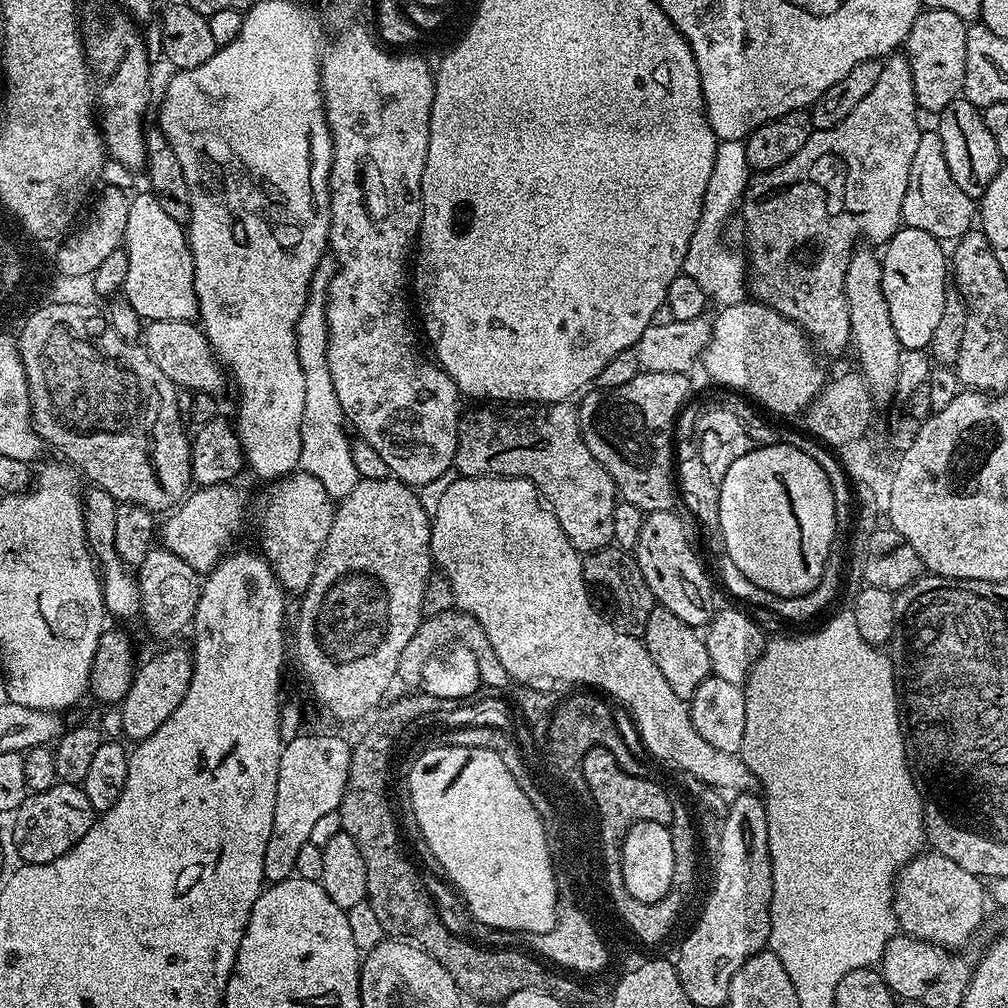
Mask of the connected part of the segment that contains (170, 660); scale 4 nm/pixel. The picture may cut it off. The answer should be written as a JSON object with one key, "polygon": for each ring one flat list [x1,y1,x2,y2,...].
{"polygon":[[187,647,168,648,165,652,157,654,153,660,142,663,135,669,132,684,127,694,118,704,120,709,120,728,132,739,139,742,150,738,178,710,178,702,186,698,190,690,190,678,192,677,192,654]]}

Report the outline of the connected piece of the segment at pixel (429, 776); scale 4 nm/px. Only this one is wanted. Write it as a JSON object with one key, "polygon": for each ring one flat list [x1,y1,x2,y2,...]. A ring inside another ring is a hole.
{"polygon":[[436,744,431,746,407,769,410,802,413,804,413,812,417,818,417,824,421,830,421,836,425,840,431,858,440,863,440,868,445,872,451,887,458,893,461,901,472,911,472,916,476,920,481,920,488,928,500,928,508,933,511,928,548,928,552,925,552,872,548,872,548,860,552,857,548,852,547,838,542,835,541,822,538,811,534,810,534,805,530,798,524,796,524,792,517,783,509,779,506,766,494,750,482,750,481,748,471,748,470,746,442,746]]}

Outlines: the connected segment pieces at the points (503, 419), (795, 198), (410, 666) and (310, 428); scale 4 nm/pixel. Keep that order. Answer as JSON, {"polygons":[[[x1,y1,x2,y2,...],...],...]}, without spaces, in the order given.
{"polygons":[[[575,403,504,406,501,412,476,412,463,421,454,468,461,477,520,476,531,480,554,510,566,538,581,554,600,552,614,541,616,484,590,454,580,432]],[[893,54,883,65,878,86,850,110,843,122,833,128,813,130,806,144,788,161,768,172,756,172,748,181,738,209,738,220,744,223,744,240,748,243,751,295,753,292,759,303,790,318,828,356,838,355,844,347,847,349,852,339,844,283,846,266,857,247,856,239,865,236,870,243,883,246,902,226,902,198,906,198,910,166,922,131,916,117,914,76,910,74,907,55]],[[457,608,442,611,437,616,429,616,421,620,418,630,414,630,414,638,410,638,410,642,406,642,406,646,402,649,402,658,398,658,396,680,399,683,419,685,425,672,424,664,427,660,432,655,438,654,443,647,450,646,454,642,462,642,474,652,474,662,478,664,480,683,485,689,498,690,494,688,504,688,510,684,510,677,506,674,506,666,502,666,502,662,498,662,498,654,494,654,494,646,490,646,484,628,473,616,461,612]],[[321,266,314,270,312,285,308,291,308,301,296,323,296,349,298,350,299,364,302,366,300,375,305,383,305,402,302,405,302,454,299,467,308,475,312,475,322,482,323,489,333,498,342,498,354,490,354,486,361,480,358,470,354,468,354,459,351,458,353,441,348,440,344,433,346,421,344,411,338,402,338,394,334,394,334,378,330,376,330,362,328,361,328,342,326,340,326,276,327,267]]]}

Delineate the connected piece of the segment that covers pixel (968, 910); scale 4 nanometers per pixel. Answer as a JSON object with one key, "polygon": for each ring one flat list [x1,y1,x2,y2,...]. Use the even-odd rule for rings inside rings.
{"polygon":[[928,850,897,874,892,905,903,935,929,940,940,948,960,950,984,920,984,900,986,904,986,884,981,877,962,870,958,862,950,862,942,853]]}

